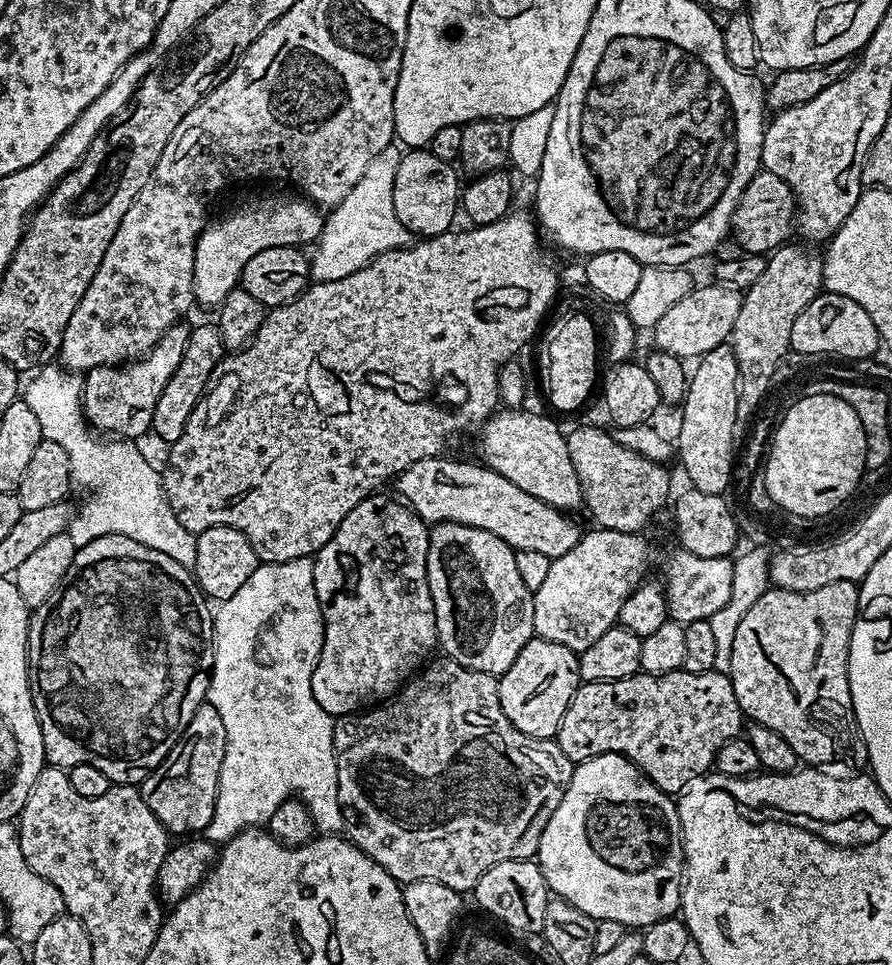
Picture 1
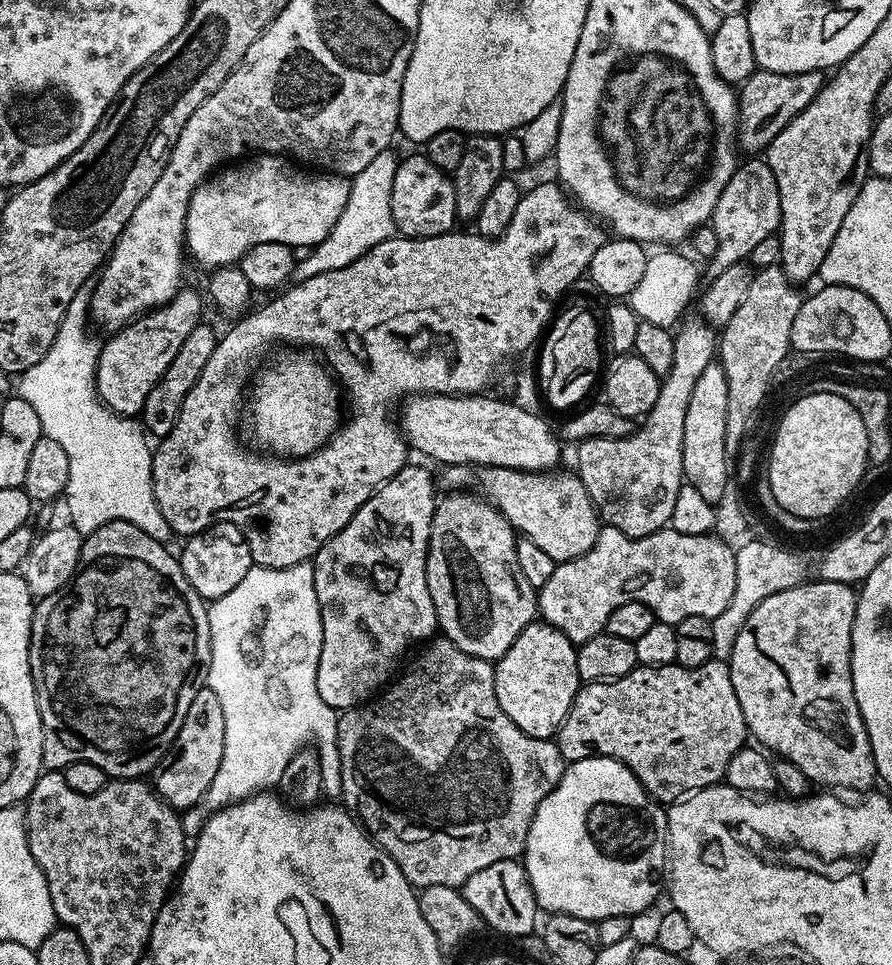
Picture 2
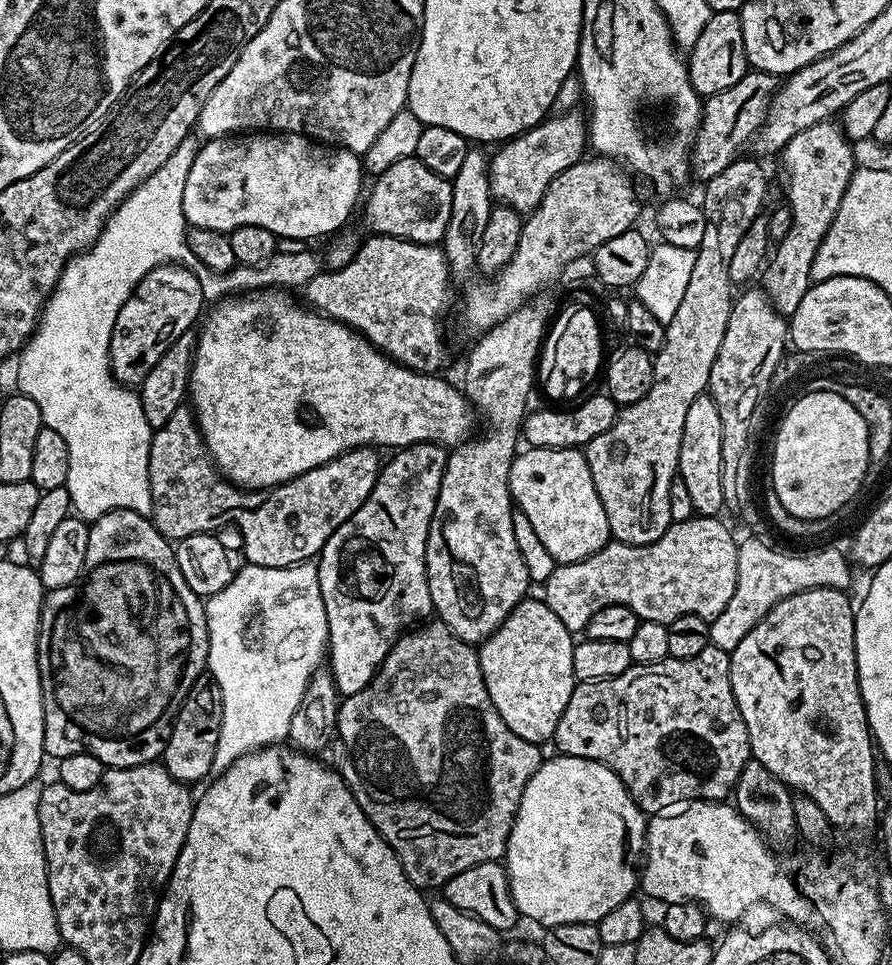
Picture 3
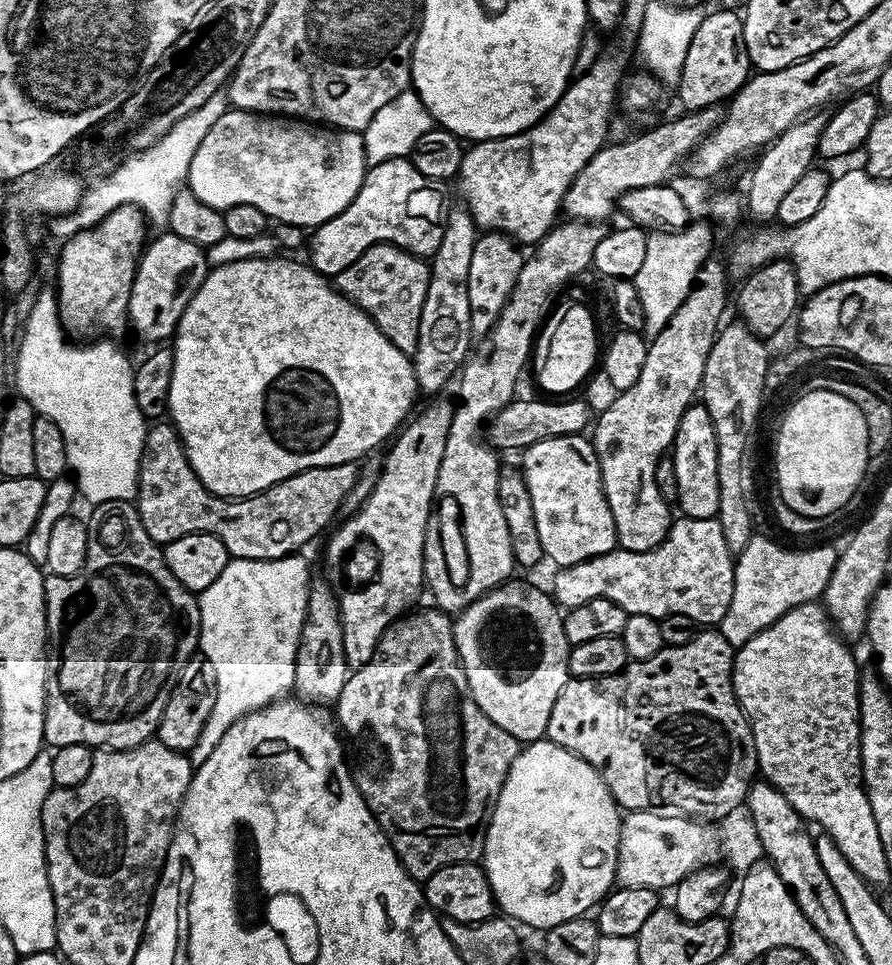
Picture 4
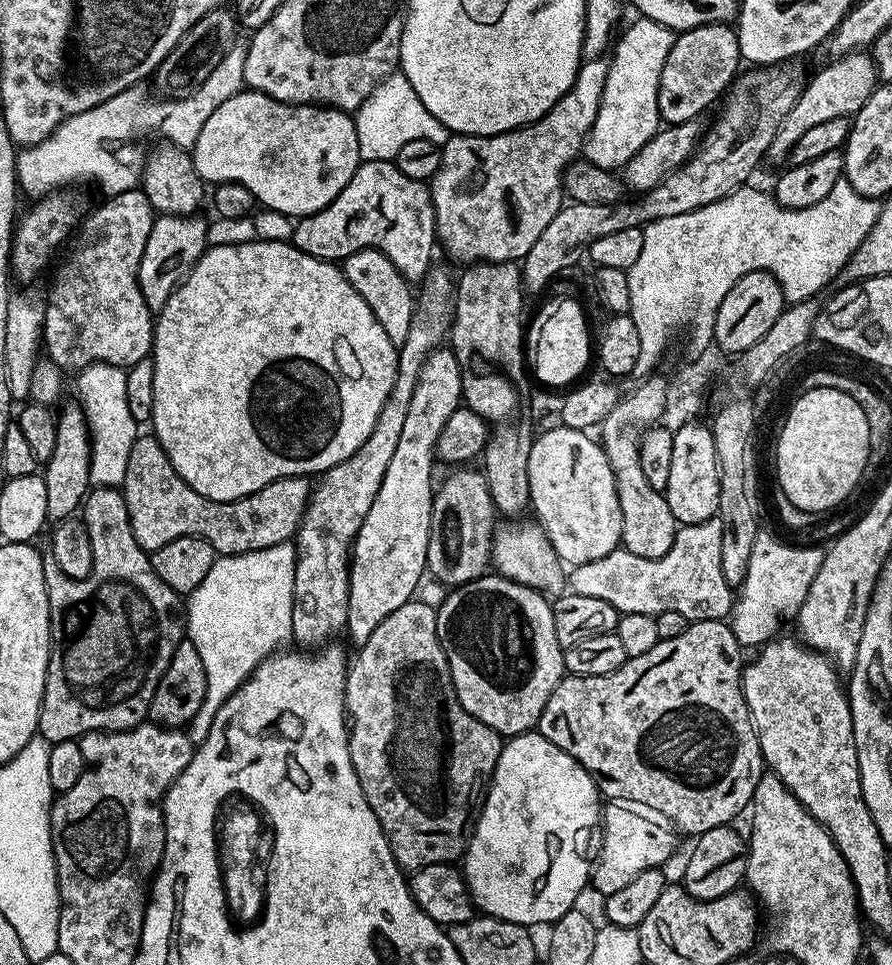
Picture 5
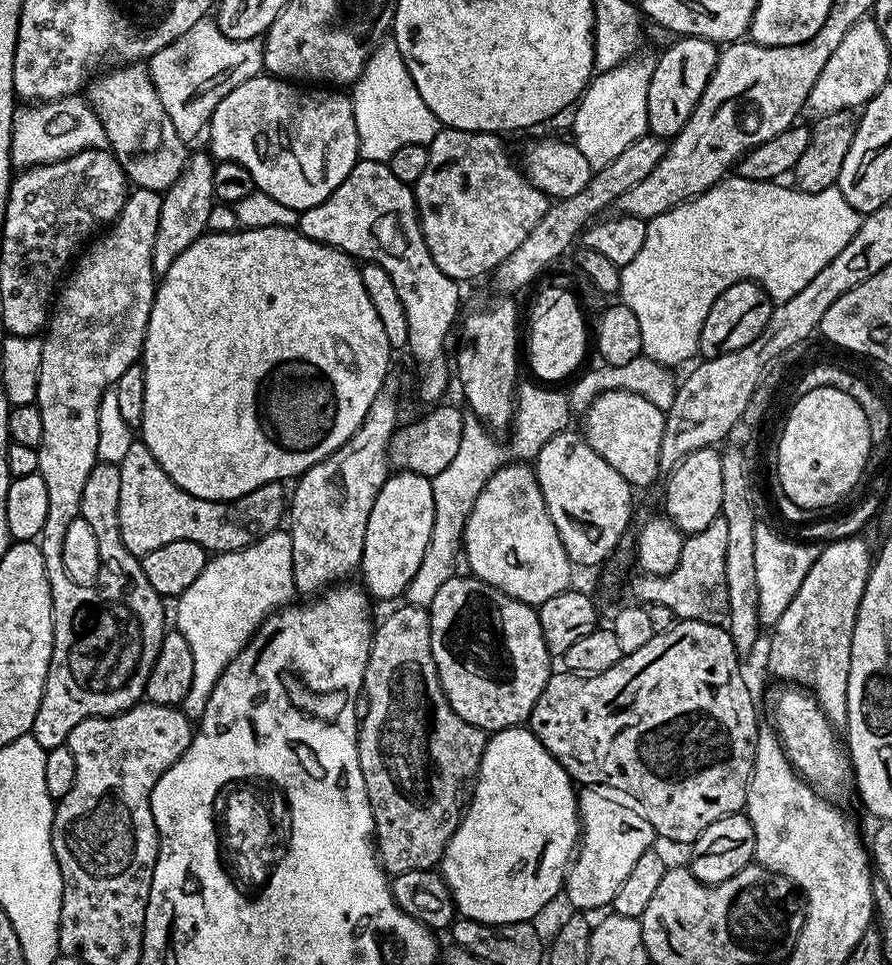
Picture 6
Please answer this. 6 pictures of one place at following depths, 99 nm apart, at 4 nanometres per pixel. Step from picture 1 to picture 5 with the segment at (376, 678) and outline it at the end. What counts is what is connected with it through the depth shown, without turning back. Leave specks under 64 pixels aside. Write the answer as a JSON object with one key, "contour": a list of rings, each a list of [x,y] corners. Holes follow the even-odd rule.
{"contour":[[[448,346],[434,349],[418,374],[418,386],[414,398],[410,398],[410,411],[406,414],[406,423],[402,426],[386,478],[382,478],[382,490],[378,490],[374,506],[370,506],[370,514],[366,514],[352,544],[346,632],[352,635],[353,645],[364,644],[386,614],[394,614],[398,606],[413,599],[420,579],[426,576],[434,495],[432,464],[442,426],[446,426],[450,414],[461,407],[463,377],[458,358]]]}

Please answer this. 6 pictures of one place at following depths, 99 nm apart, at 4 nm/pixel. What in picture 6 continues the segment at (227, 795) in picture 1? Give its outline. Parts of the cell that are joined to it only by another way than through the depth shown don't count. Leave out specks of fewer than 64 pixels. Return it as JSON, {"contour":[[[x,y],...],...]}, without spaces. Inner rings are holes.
{"contour":[[[286,530],[271,532],[242,550],[221,552],[209,559],[202,574],[198,574],[198,578],[190,586],[190,590],[183,592],[175,601],[175,627],[186,638],[186,642],[190,642],[190,654],[194,654],[194,679],[190,682],[189,693],[178,706],[181,712],[187,714],[189,720],[199,721],[201,714],[206,710],[206,702],[226,666],[248,644],[248,639],[255,634],[260,623],[273,612],[285,607],[293,599],[295,592],[294,546],[292,536]]]}

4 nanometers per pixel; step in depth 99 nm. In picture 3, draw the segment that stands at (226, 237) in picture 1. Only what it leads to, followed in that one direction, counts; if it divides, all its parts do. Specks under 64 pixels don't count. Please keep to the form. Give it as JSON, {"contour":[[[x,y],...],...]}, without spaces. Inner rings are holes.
{"contour":[[[257,130],[247,134],[233,134],[219,138],[209,139],[199,147],[199,152],[194,158],[193,166],[186,177],[186,186],[182,191],[182,210],[187,223],[194,228],[209,228],[212,232],[231,234],[236,228],[242,226],[262,226],[262,230],[270,230],[281,241],[284,240],[316,240],[319,236],[331,237],[339,233],[340,228],[348,220],[356,199],[360,196],[360,172],[362,173],[362,160],[359,155],[345,148],[325,146],[303,134],[285,134],[283,132],[270,132]]]}

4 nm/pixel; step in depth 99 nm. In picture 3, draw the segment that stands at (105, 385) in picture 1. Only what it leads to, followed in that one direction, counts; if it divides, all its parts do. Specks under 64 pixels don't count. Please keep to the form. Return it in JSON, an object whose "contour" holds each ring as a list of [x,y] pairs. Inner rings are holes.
{"contour":[[[168,263],[150,270],[137,284],[130,299],[118,310],[114,330],[110,338],[108,357],[112,363],[112,375],[124,386],[138,386],[154,370],[154,362],[182,338],[193,331],[192,323],[201,319],[206,298],[198,278],[181,264]]]}

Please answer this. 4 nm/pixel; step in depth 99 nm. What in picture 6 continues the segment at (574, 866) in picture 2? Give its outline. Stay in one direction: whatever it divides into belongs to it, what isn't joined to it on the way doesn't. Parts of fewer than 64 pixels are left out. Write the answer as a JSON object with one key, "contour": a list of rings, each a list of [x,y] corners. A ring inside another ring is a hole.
{"contour":[[[517,726],[504,728],[500,732],[493,732],[488,737],[488,745],[480,759],[480,769],[474,777],[476,785],[472,788],[472,801],[467,801],[466,811],[460,817],[460,824],[454,830],[450,842],[444,851],[444,857],[440,859],[438,871],[444,877],[446,886],[450,890],[452,900],[456,903],[456,911],[465,920],[482,922],[483,924],[517,924],[523,920],[532,922],[536,915],[551,902],[557,895],[561,895],[564,878],[568,874],[568,866],[572,862],[573,855],[578,847],[580,836],[580,810],[578,807],[578,788],[568,772],[553,758],[550,750],[542,746],[539,738],[527,727]]]}

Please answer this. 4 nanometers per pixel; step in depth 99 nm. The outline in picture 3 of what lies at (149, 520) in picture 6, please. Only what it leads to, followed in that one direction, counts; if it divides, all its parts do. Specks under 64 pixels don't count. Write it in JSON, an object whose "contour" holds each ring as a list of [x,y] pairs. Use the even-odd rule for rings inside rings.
{"contour":[[[182,406],[166,422],[166,426],[155,429],[150,442],[150,494],[152,495],[153,526],[169,542],[175,542],[193,536],[199,532],[215,533],[216,528],[233,524],[240,531],[240,540],[244,543],[244,560],[250,564],[267,568],[289,568],[292,564],[302,564],[319,557],[328,539],[349,520],[366,502],[370,490],[374,490],[382,467],[381,453],[375,447],[352,448],[335,460],[326,462],[306,474],[296,476],[275,488],[263,490],[245,490],[220,475],[219,468],[212,463],[212,456],[200,437],[200,428],[196,424],[196,414],[191,407]]]}

